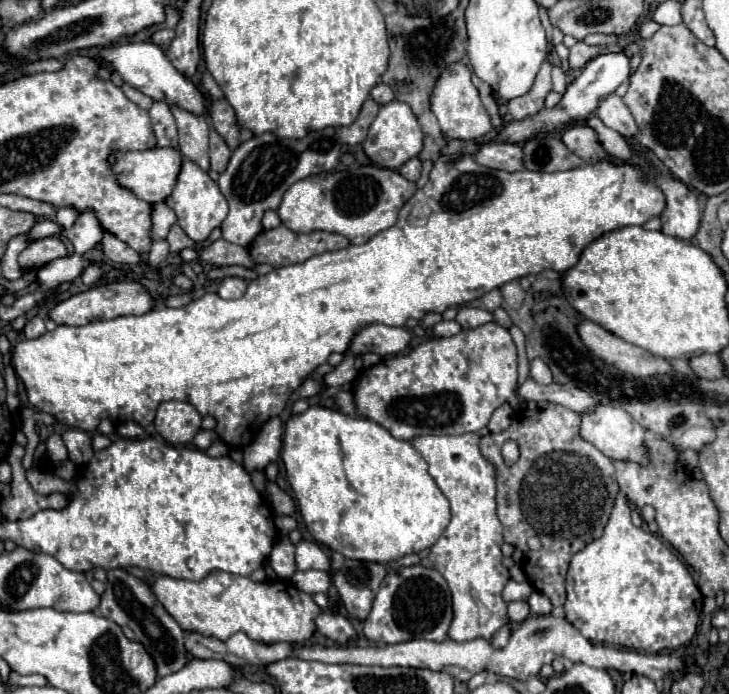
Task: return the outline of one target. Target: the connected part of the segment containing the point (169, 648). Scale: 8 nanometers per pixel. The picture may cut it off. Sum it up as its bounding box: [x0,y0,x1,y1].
[98,569,188,677]

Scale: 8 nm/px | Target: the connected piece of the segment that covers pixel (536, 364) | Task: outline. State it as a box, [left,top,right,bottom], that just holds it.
[530,359,552,385]

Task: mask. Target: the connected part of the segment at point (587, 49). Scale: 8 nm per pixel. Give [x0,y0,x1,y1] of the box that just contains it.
[570,41,600,69]

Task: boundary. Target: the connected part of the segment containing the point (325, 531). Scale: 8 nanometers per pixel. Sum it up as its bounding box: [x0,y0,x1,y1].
[282,407,450,565]

